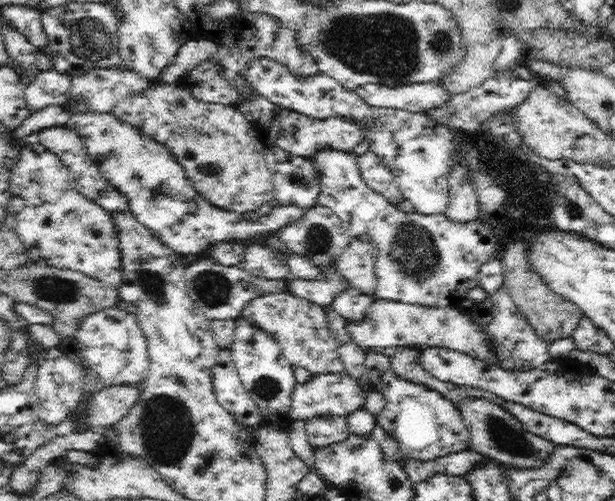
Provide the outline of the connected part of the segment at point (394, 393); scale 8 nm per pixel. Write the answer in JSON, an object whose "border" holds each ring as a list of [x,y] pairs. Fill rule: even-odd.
{"border":[[[374,351],[365,353],[366,380],[376,384],[377,390],[384,394],[388,406],[377,416],[378,425],[398,442],[402,452],[411,461],[437,460],[470,448],[469,430],[464,424],[461,411],[454,400],[424,385],[424,382],[412,382],[400,377],[391,363],[391,356]]]}

